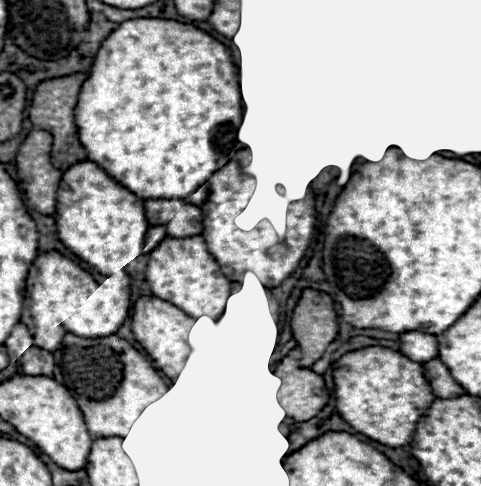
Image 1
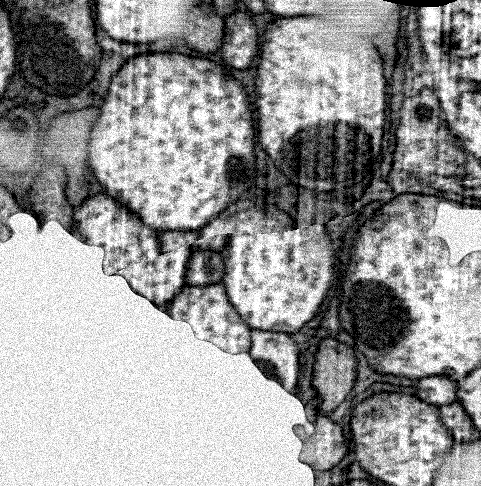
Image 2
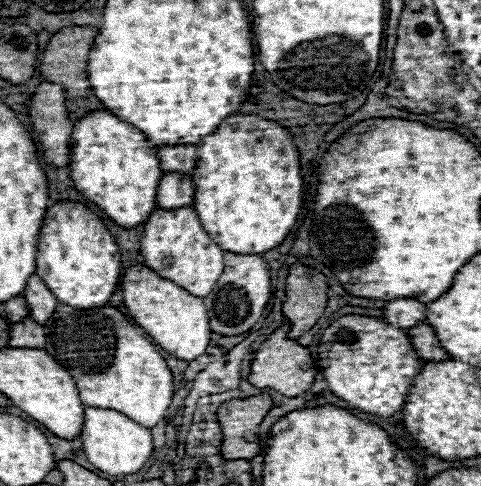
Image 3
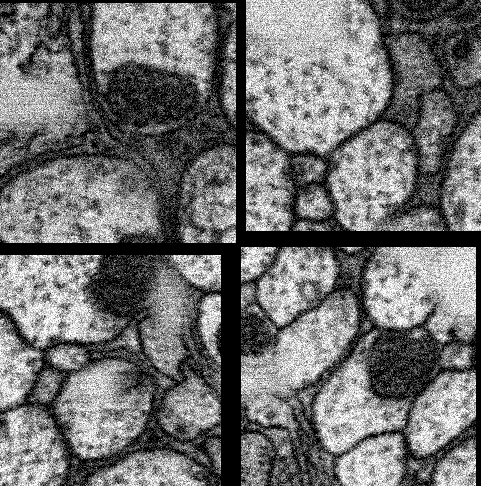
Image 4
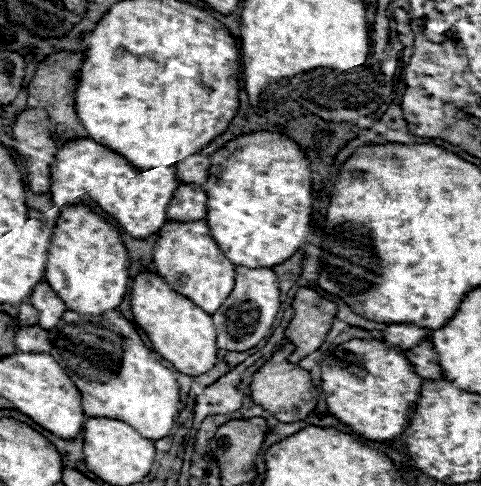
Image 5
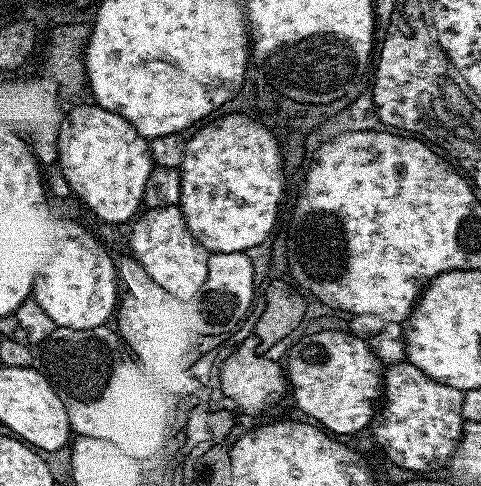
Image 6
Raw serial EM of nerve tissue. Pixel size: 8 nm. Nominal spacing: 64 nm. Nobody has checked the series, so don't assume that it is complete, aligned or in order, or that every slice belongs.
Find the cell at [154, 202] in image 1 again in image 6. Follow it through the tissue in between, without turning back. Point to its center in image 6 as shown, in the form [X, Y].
[169, 151]

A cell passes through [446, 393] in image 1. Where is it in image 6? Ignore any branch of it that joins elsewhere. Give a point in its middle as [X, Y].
[390, 346]

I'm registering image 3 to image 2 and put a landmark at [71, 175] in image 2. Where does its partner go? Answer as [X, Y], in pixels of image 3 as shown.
[71, 95]

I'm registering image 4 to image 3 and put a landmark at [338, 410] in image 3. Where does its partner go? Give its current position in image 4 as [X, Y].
[131, 454]

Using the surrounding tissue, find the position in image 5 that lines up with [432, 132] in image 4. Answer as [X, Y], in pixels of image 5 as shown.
[36, 153]

